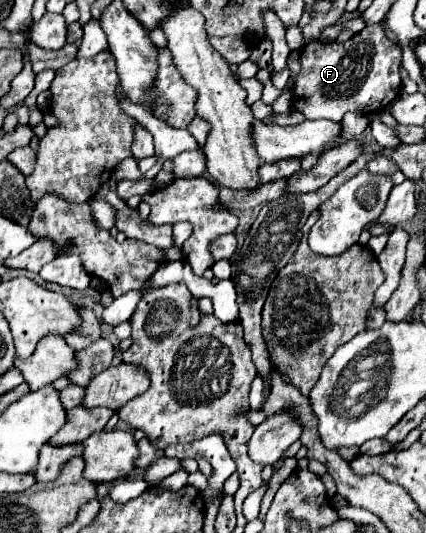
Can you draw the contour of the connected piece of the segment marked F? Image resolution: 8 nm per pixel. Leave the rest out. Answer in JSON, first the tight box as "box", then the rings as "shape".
{"box":[293,24,401,122],"shape":[[[381,24],[365,26],[351,40],[339,42],[307,42],[301,50],[301,70],[295,78],[293,108],[307,120],[329,118],[341,122],[345,112],[373,114],[387,108],[399,96],[401,48],[393,44]]]}

